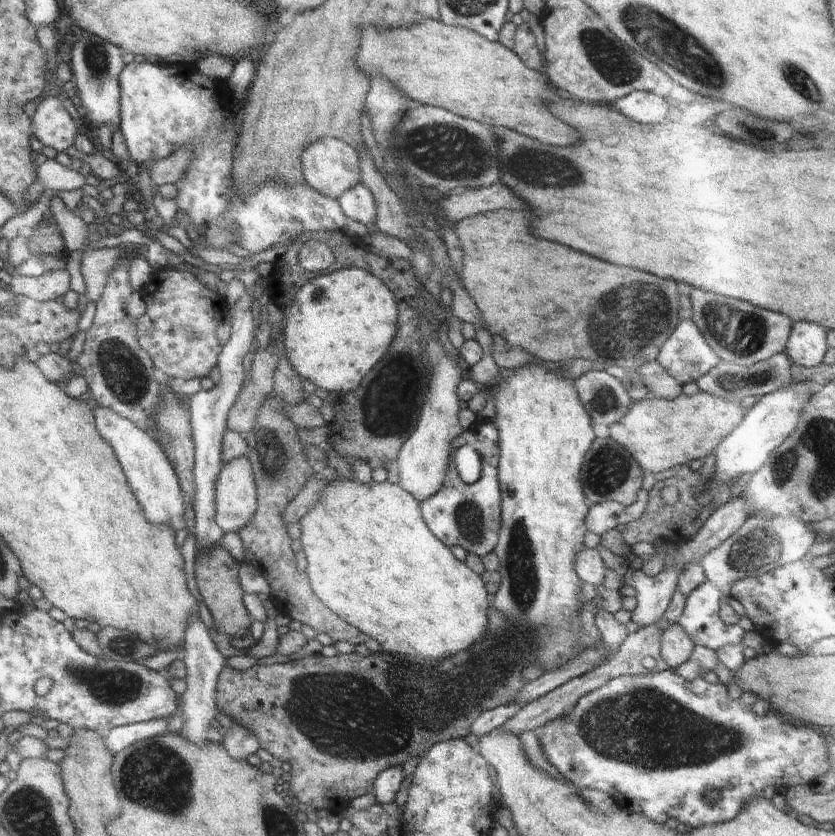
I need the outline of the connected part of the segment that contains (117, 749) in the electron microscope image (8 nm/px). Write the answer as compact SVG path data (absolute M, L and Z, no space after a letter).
M161 719L112 727L104 740L109 750L116 756L132 744L165 734L167 724L168 720Z

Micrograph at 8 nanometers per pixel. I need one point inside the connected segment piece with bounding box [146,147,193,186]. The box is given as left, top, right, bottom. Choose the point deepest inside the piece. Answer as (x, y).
(169, 170)

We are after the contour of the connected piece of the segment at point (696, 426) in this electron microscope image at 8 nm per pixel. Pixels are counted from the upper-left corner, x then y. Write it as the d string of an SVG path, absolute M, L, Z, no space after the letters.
M696 392L693 396L682 394L675 400L662 400L662 398L648 398L634 402L632 408L618 420L618 424L610 426L610 436L620 442L636 463L644 470L645 474L659 473L672 466L688 466L688 462L693 460L705 459L712 455L714 450L729 436L736 426L741 424L745 409L741 407L740 402L724 399L717 395L710 395L704 392Z

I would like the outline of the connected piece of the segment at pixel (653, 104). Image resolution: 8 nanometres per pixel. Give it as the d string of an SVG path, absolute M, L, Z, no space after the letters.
M638 90L620 98L618 108L632 120L636 118L638 124L656 124L660 116L664 118L664 112L668 112L668 104L660 96Z

